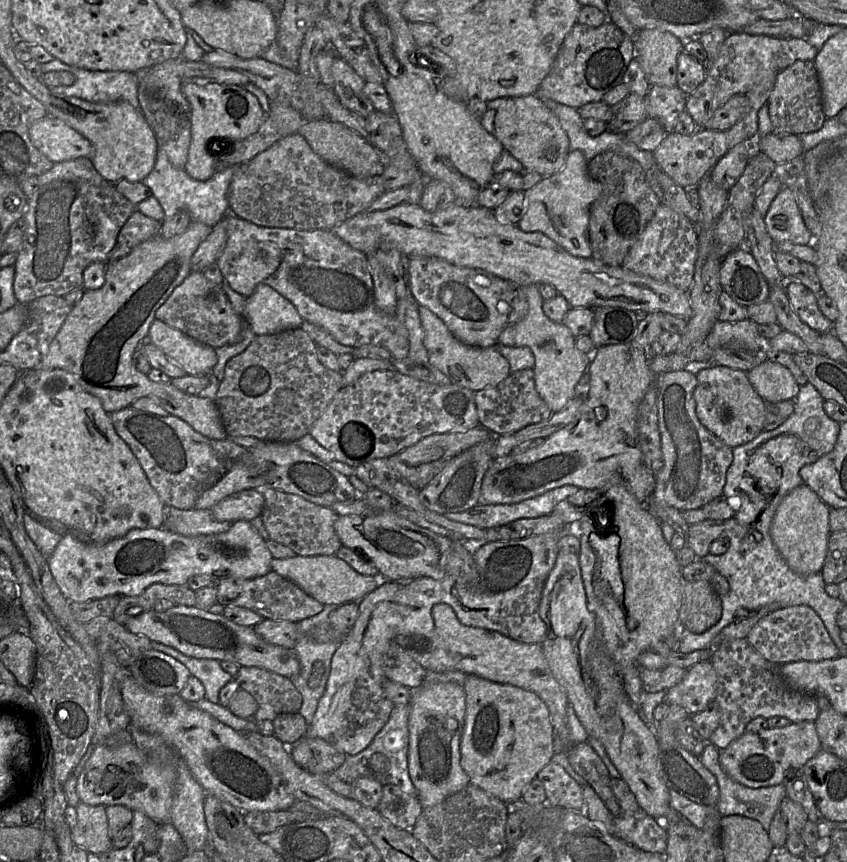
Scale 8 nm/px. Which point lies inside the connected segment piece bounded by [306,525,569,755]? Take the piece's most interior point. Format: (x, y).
(504, 595)

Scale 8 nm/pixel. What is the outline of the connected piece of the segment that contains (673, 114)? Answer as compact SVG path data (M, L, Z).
M652 85L646 99L648 117L657 119L668 133L673 132L679 115L686 111L687 97L678 86Z

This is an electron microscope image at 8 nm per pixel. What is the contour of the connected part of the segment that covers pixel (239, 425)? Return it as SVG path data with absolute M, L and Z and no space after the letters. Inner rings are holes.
M301 328L284 330L275 334L256 335L249 346L240 354L231 358L225 365L224 379L220 382L215 403L220 412L223 426L228 437L254 437L261 441L295 442L310 433L315 421L324 413L335 394L343 387L343 372L333 371L320 362L317 345Z

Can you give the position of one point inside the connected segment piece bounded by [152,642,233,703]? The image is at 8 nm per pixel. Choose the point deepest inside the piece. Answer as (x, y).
(209, 671)

